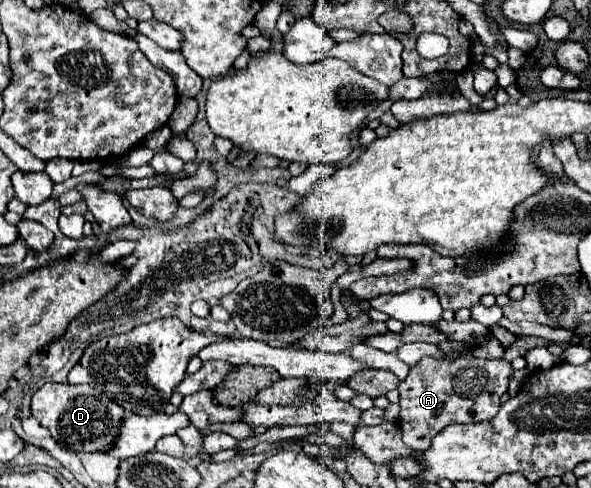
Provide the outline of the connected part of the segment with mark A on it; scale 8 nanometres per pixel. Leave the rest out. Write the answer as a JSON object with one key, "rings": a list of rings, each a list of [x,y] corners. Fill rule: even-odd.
{"rings":[[[471,354],[461,358],[421,358],[411,368],[409,376],[399,382],[399,424],[403,428],[403,442],[415,452],[425,452],[431,438],[449,424],[469,424],[495,418],[501,406],[499,396],[507,392],[511,372],[511,362],[505,358],[483,360]]]}

